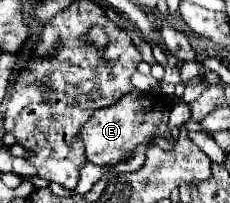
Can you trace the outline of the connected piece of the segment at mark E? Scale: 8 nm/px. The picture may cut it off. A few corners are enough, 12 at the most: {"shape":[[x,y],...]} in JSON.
{"shape":[[129,90],[79,130],[87,162],[169,138],[169,96]]}

